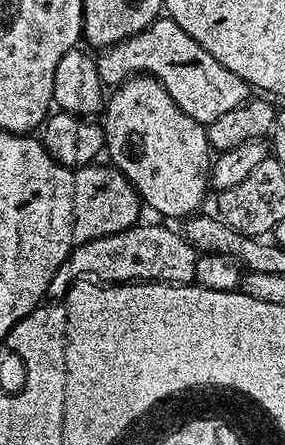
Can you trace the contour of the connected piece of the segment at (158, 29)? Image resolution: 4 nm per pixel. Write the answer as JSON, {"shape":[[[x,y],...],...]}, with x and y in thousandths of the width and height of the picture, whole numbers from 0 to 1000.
{"shape":[[[582,38],[544,43],[495,74],[453,83],[393,106],[358,108],[344,117],[333,144],[354,182],[379,198],[400,200],[463,169],[540,169],[565,191],[621,227],[621,236],[677,272],[716,281],[761,272],[761,263],[814,252],[874,220],[874,198],[832,164],[804,164],[761,128],[733,128],[635,56]]]}

